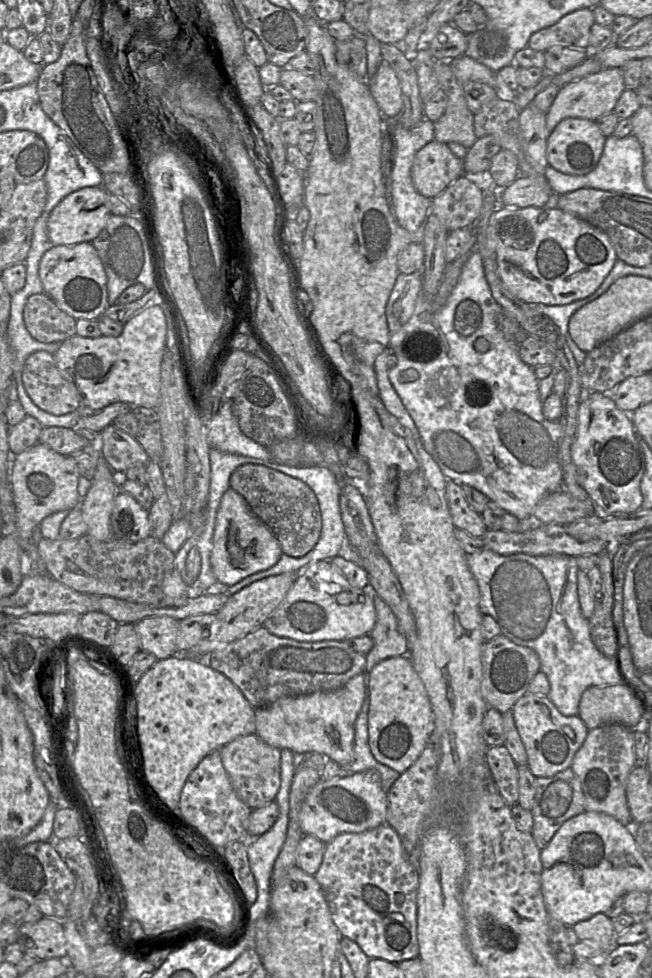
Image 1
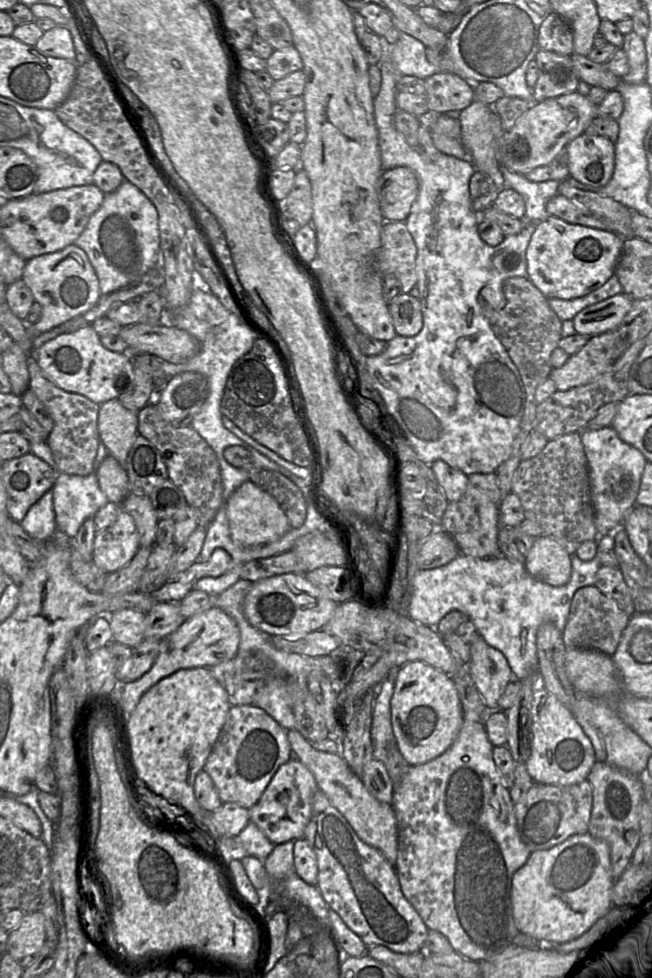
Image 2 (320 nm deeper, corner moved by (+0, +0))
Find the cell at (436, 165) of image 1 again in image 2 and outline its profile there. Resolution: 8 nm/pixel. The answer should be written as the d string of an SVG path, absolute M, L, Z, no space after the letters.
M399 166L383 170L377 184L377 194L385 221L404 222L418 192L419 180L410 168Z

